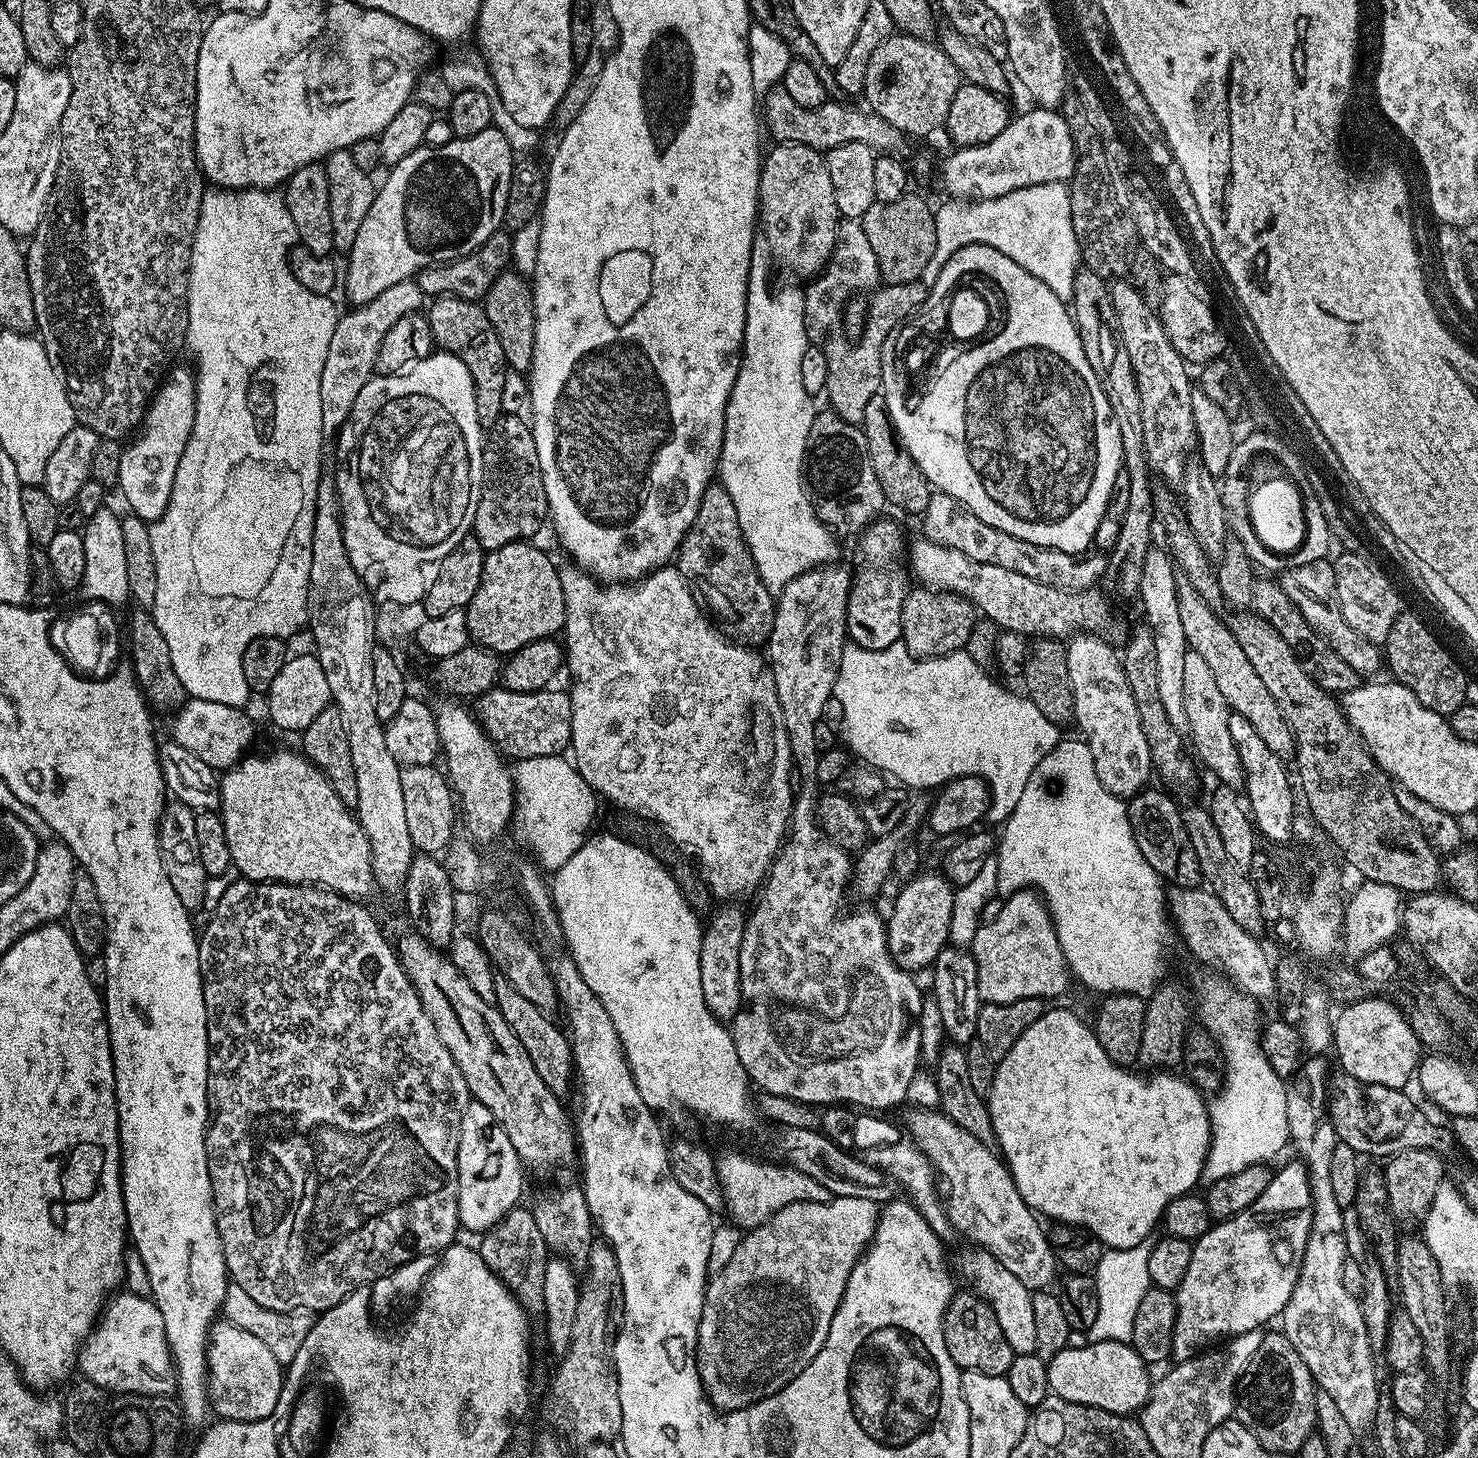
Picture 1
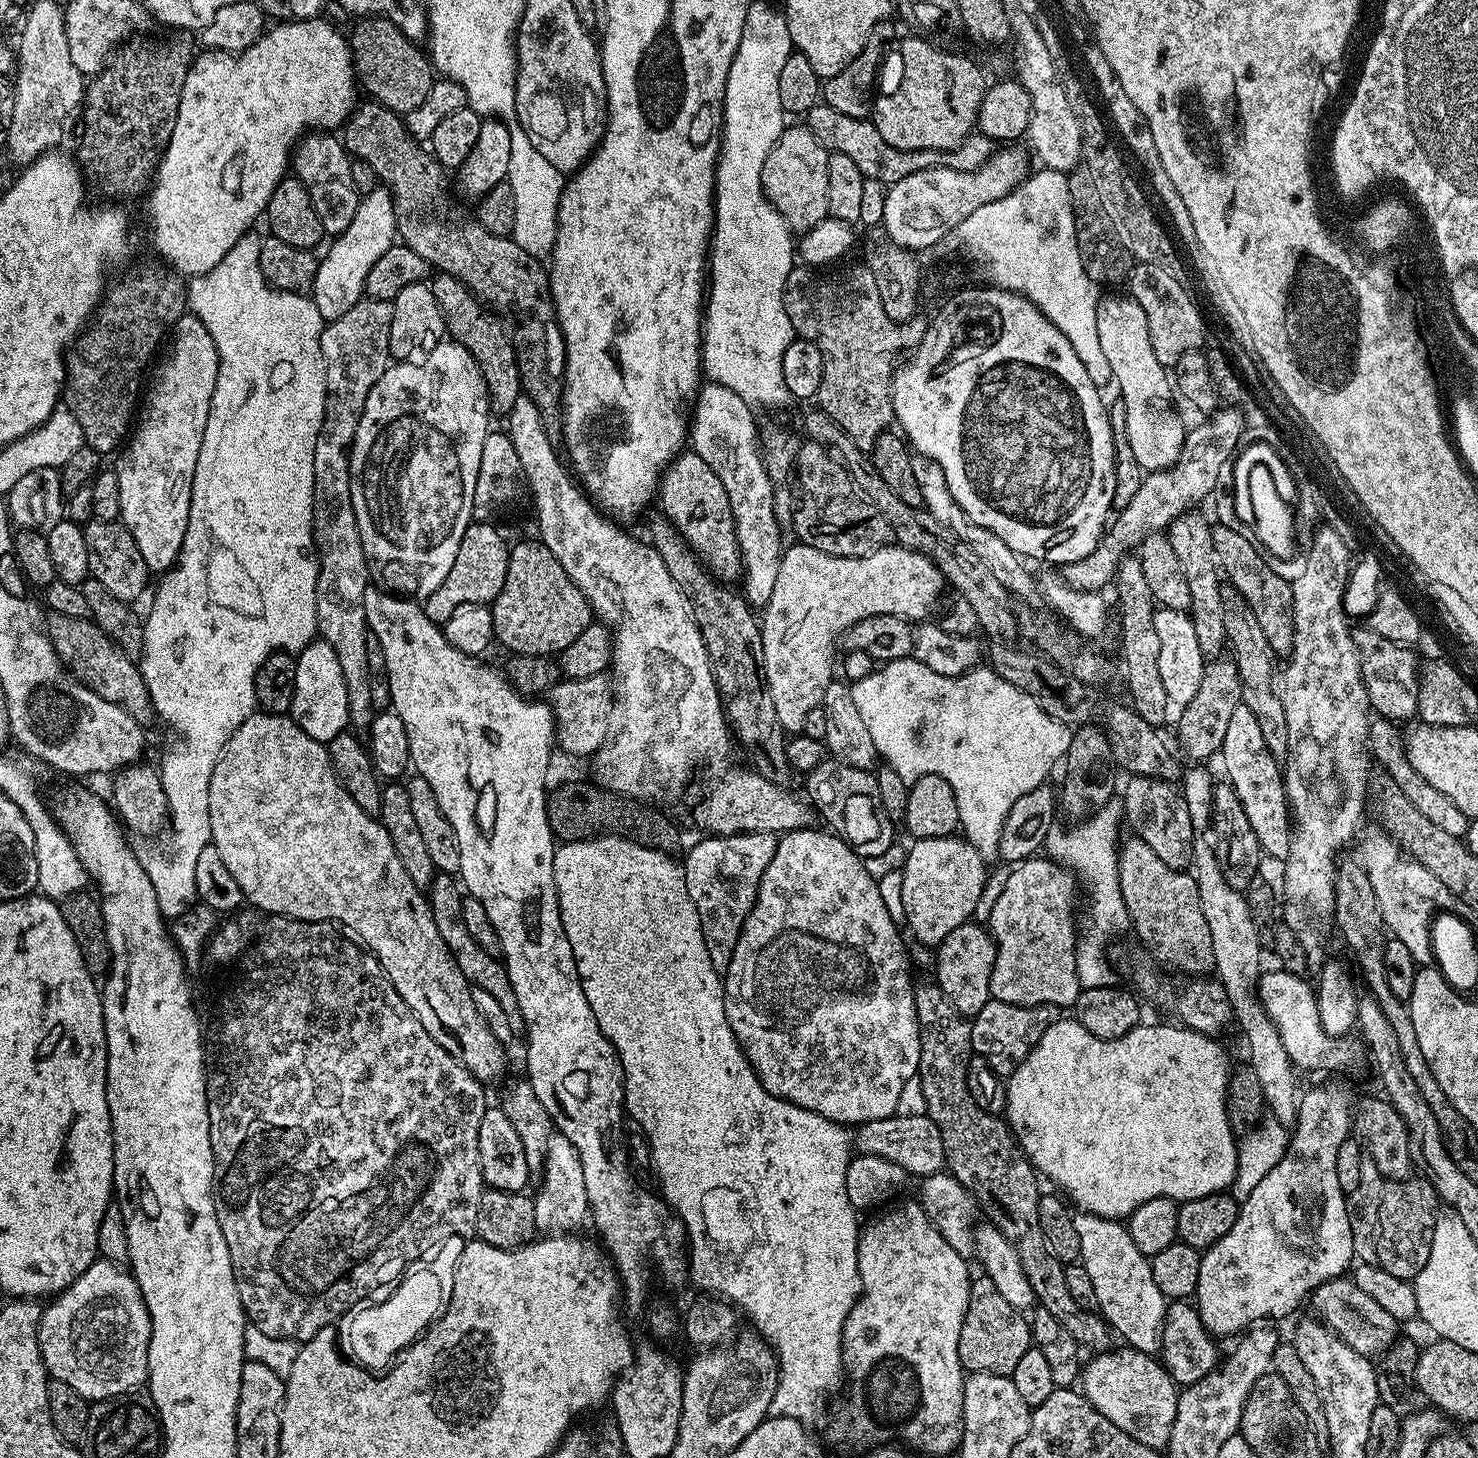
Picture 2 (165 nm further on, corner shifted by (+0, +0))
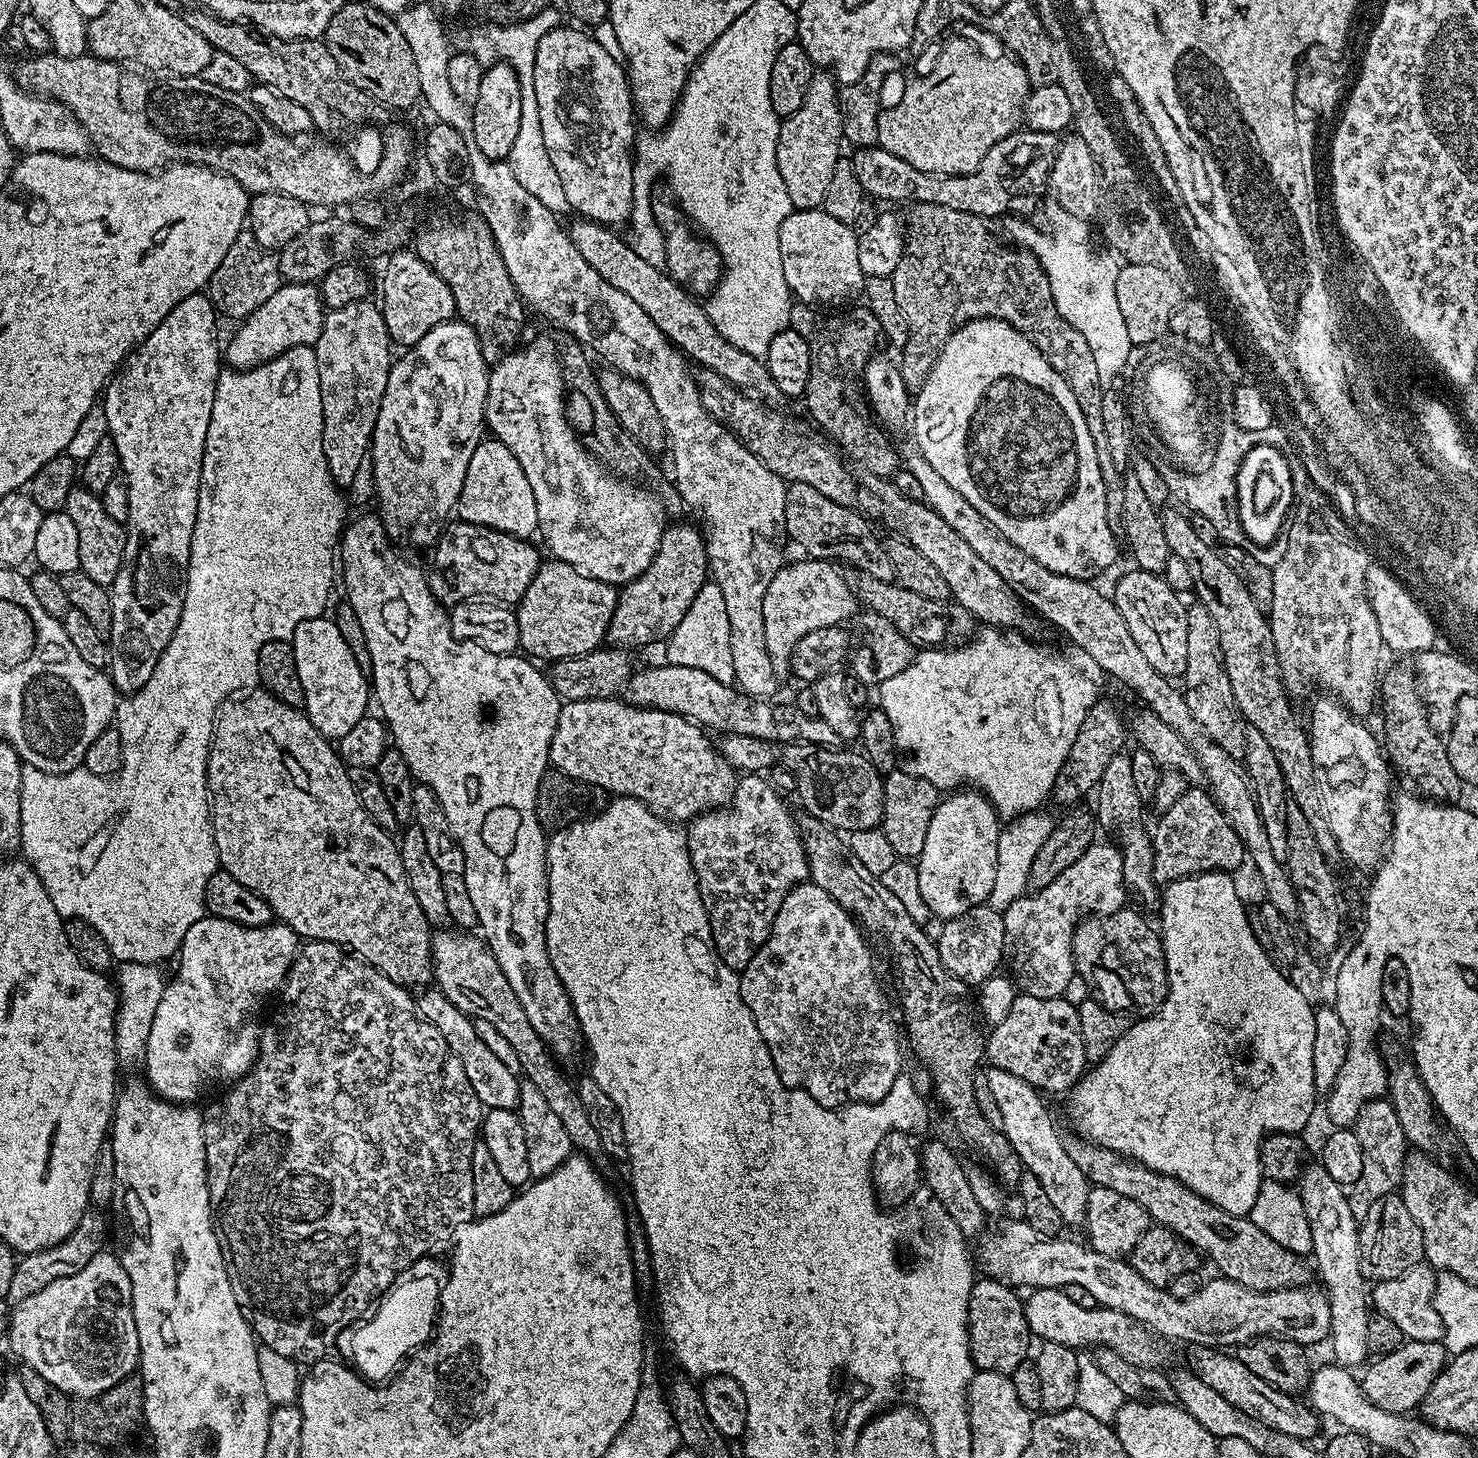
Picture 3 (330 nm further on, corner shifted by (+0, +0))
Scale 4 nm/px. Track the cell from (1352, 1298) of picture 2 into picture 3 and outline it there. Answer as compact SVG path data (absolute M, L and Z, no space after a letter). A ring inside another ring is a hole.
M1075 1134L1069 1136L1064 1140L1066 1154L1070 1154L1071 1161L1082 1170L1089 1185L1115 1190L1117 1194L1138 1202L1138 1206L1146 1210L1149 1221L1178 1234L1207 1259L1209 1256L1223 1279L1238 1282L1255 1292L1277 1292L1280 1288L1295 1288L1309 1283L1309 1261L1303 1255L1278 1246L1268 1234L1258 1230L1248 1216L1230 1214L1187 1188L1181 1180L1150 1170L1145 1164L1138 1164L1114 1150Z

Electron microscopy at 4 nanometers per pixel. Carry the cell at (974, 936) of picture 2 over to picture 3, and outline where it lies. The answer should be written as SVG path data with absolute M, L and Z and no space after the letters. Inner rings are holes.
M987 903L958 914L953 920L943 921L940 936L935 937L936 949L942 958L942 966L962 982L979 986L991 976L997 975L1004 959L1004 918Z

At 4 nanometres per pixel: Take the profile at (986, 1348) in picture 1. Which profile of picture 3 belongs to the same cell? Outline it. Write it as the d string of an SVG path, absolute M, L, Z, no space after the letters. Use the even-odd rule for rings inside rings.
M980 1278L973 1283L968 1303L968 1349L972 1363L982 1372L1002 1372L1011 1374L1019 1364L1030 1356L1028 1340L1030 1333L1024 1300L1016 1297L1011 1287L1001 1280Z

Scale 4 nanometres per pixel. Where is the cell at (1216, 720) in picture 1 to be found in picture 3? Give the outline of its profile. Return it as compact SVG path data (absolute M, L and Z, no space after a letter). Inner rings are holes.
M1131 570L1116 584L1114 601L1126 627L1130 630L1130 637L1134 640L1142 655L1154 666L1154 670L1160 671L1166 677L1183 677L1186 670L1186 634L1188 633L1188 609L1185 601L1176 597L1176 592L1164 581L1163 575L1154 572L1141 572Z

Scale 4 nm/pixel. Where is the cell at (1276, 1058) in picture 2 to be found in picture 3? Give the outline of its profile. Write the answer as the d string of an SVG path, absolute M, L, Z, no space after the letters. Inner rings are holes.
M1318 1162L1305 1163L1298 1177L1298 1191L1306 1210L1306 1218L1310 1222L1310 1256L1314 1261L1315 1271L1316 1268L1320 1271L1319 1283L1323 1291L1328 1293L1330 1302L1330 1345L1332 1344L1332 1352L1336 1355L1333 1356L1335 1363L1341 1366L1363 1365L1370 1356L1366 1342L1370 1319L1370 1284L1364 1278L1360 1265L1359 1227L1354 1214L1350 1214L1348 1193L1345 1185L1334 1182L1334 1178L1330 1178L1330 1174L1326 1174L1326 1170Z

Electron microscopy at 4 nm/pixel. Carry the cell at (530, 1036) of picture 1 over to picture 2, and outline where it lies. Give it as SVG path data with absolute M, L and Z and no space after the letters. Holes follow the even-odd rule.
M437 874L432 879L432 886L427 889L426 895L430 910L434 914L435 935L444 945L444 949L454 958L458 970L464 972L464 977L468 979L469 984L487 990L502 1005L502 1010L506 1010L506 1018L510 1018L510 1030L513 1034L523 1033L525 1031L524 1019L520 1016L518 998L514 998L514 986L510 986L510 978L504 968L503 959L482 950L482 946L474 942L470 930L466 930L466 921L462 918L464 896L457 877L452 874Z

